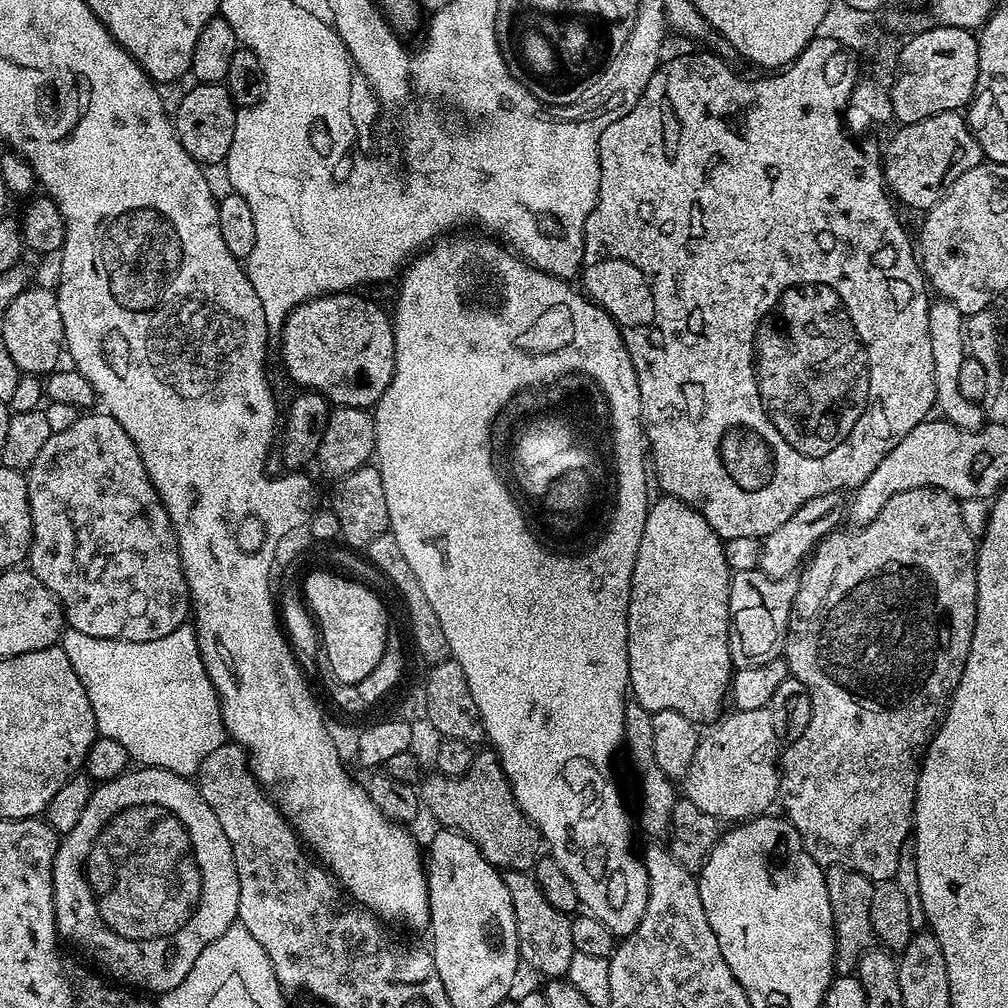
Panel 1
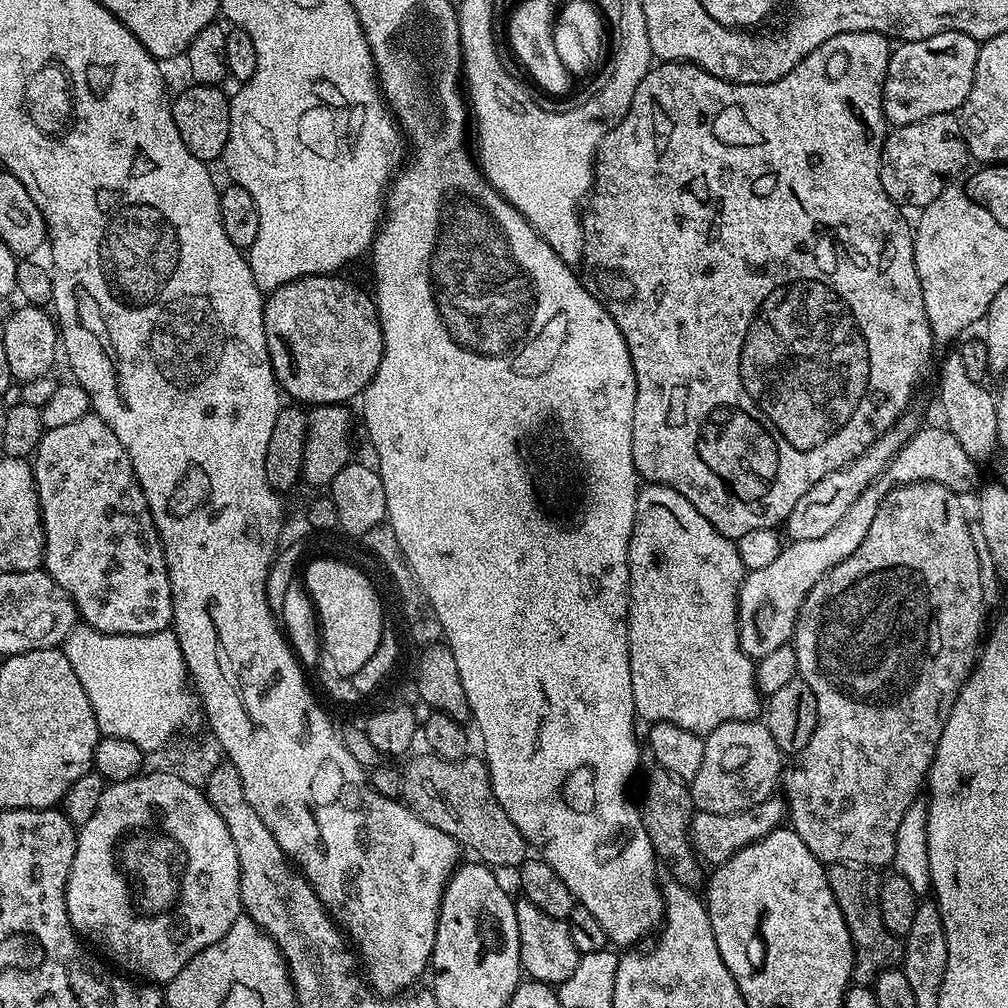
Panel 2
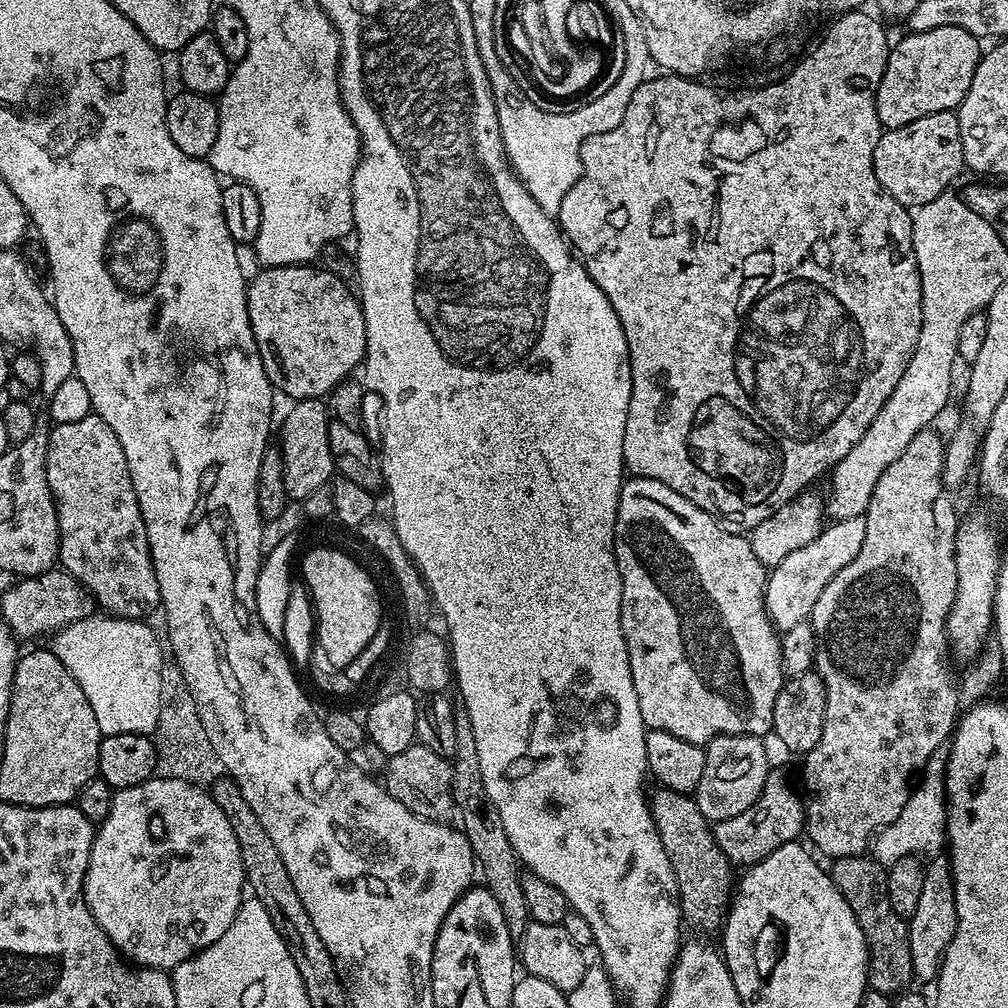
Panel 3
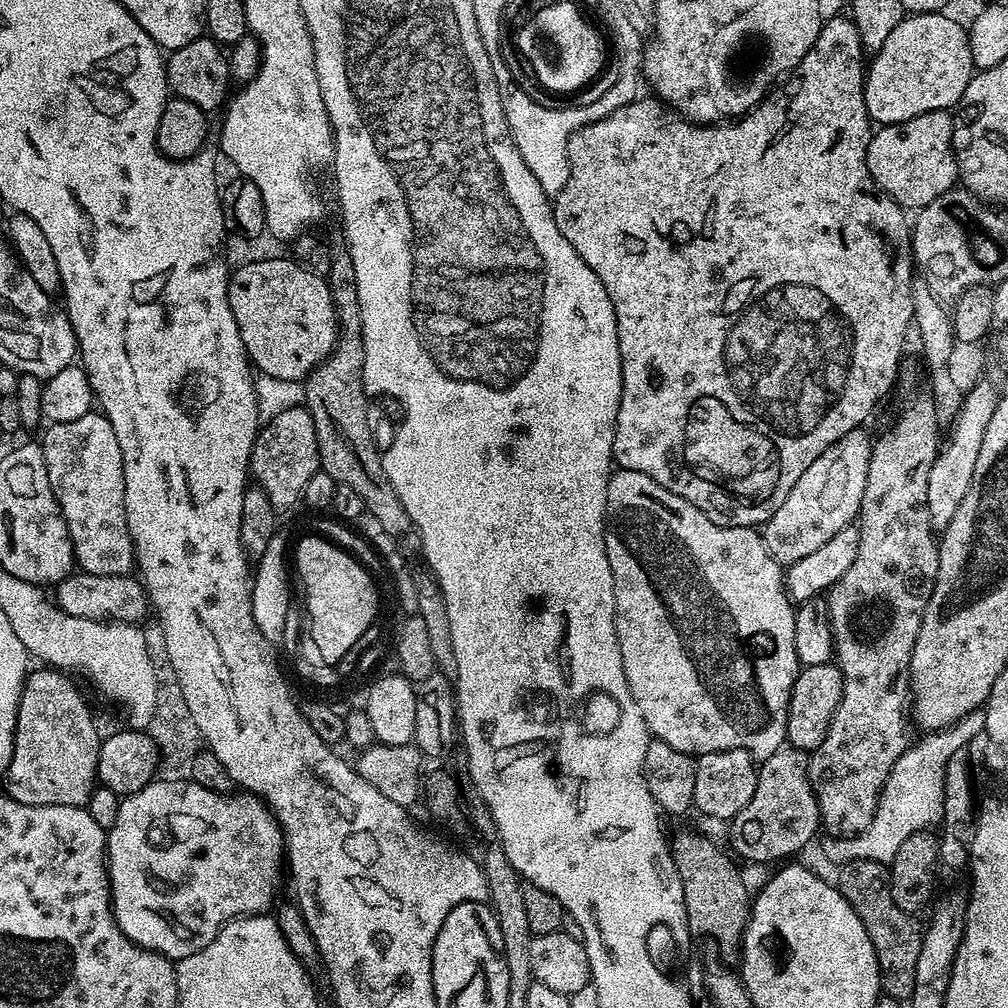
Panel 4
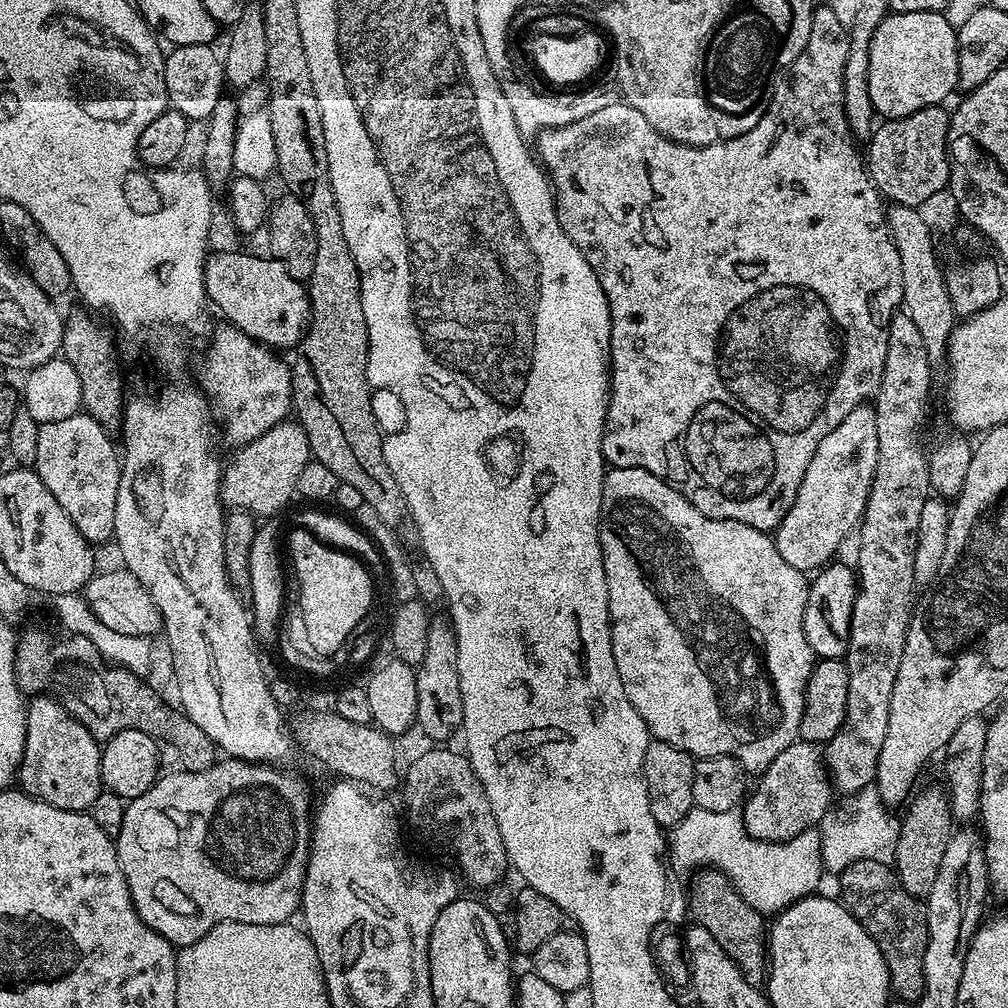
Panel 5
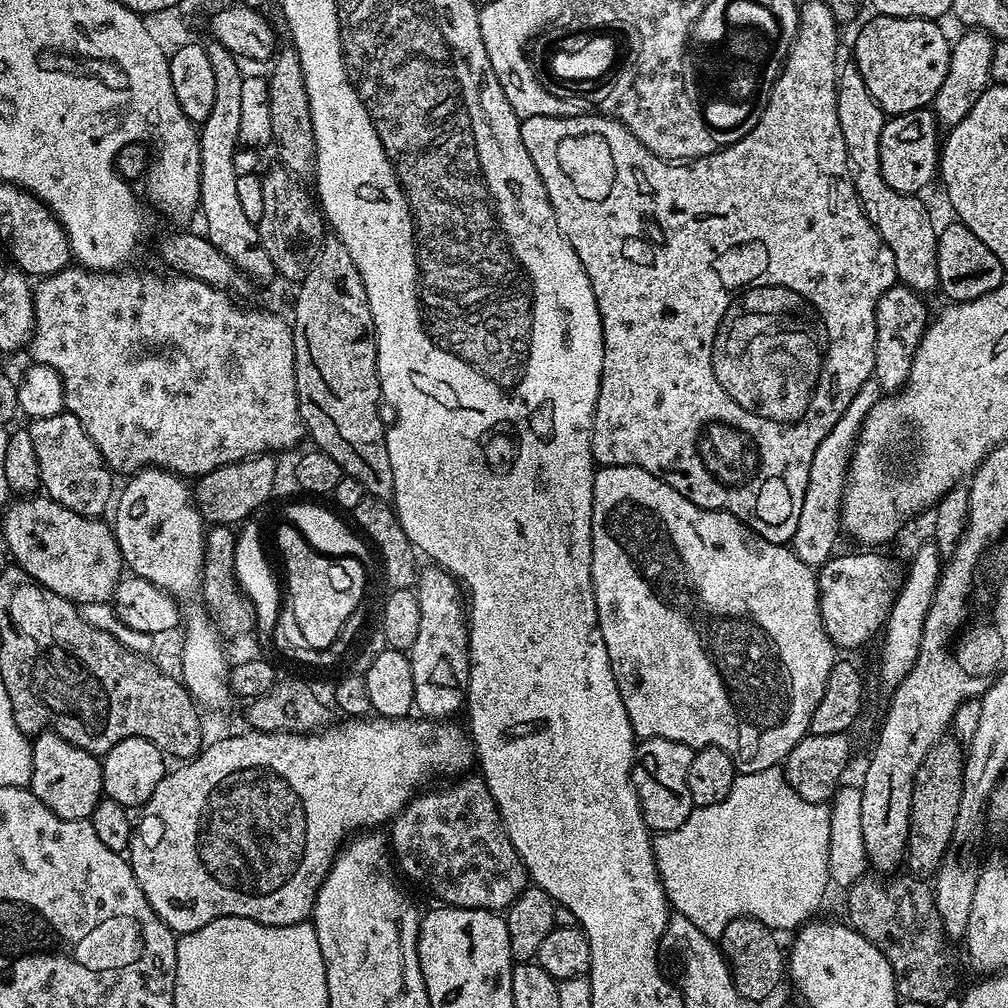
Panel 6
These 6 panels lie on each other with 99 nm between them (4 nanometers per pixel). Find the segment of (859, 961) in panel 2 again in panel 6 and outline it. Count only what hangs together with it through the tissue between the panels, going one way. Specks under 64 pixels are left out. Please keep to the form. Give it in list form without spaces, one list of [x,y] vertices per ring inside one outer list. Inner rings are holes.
[[[876,874],[858,878],[858,882],[846,890],[846,920],[855,932],[862,934],[862,938],[869,940],[888,959],[900,1000],[936,1006],[952,992],[950,941],[944,934],[933,885],[911,874],[900,875],[893,875],[889,884],[880,884],[881,877]]]

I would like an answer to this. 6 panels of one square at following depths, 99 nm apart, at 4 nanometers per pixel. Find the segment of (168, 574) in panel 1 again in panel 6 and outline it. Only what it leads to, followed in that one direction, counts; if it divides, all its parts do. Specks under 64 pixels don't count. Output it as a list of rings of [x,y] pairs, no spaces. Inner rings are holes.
[[[67,410],[50,418],[32,420],[26,428],[30,442],[34,442],[34,454],[38,454],[38,470],[43,491],[54,502],[74,510],[74,514],[103,517],[114,500],[112,479],[114,473],[102,458],[98,446],[86,434],[82,422]]]

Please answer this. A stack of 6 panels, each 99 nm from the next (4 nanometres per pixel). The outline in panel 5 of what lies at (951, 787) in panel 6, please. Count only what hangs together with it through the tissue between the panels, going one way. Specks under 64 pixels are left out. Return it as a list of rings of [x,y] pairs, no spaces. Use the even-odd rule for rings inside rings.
[[[943,787],[928,788],[918,796],[907,805],[908,813],[900,820],[894,871],[900,888],[906,890],[906,894],[926,898],[934,887],[934,877],[938,875],[938,866],[946,854],[946,846],[954,831],[954,821],[948,794]]]

